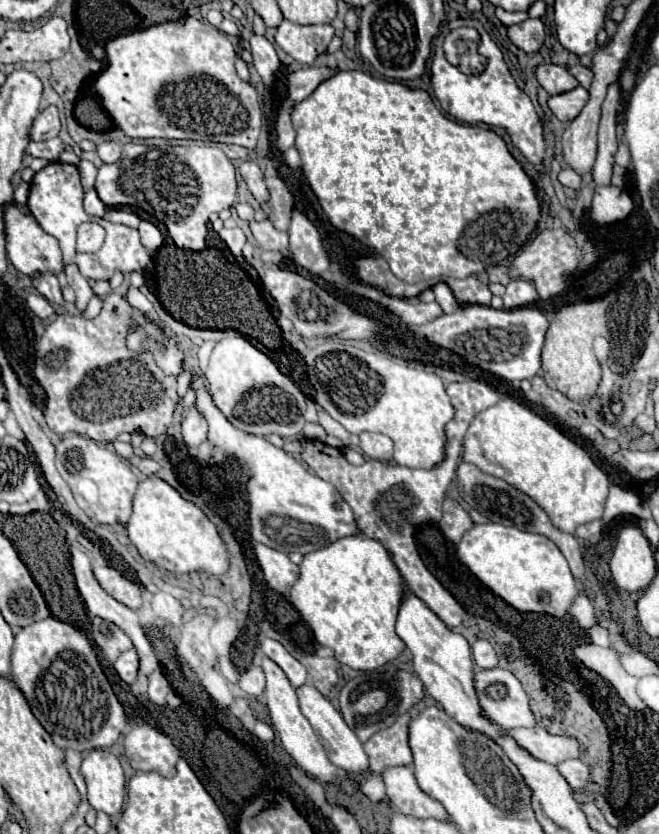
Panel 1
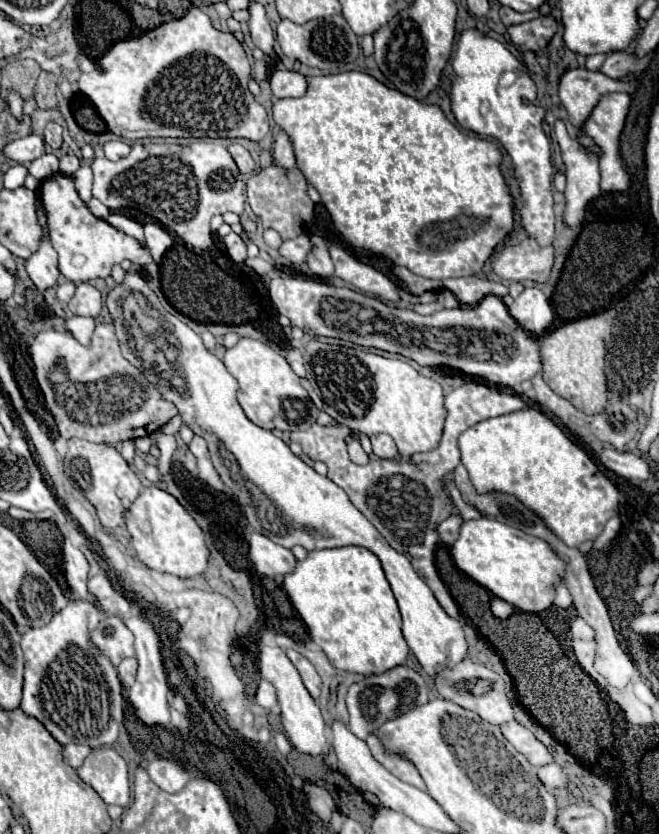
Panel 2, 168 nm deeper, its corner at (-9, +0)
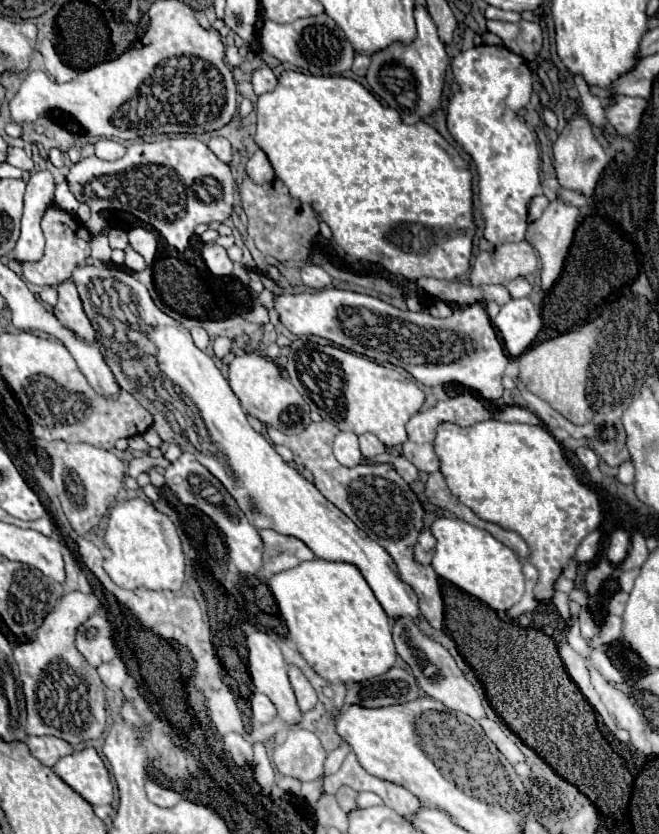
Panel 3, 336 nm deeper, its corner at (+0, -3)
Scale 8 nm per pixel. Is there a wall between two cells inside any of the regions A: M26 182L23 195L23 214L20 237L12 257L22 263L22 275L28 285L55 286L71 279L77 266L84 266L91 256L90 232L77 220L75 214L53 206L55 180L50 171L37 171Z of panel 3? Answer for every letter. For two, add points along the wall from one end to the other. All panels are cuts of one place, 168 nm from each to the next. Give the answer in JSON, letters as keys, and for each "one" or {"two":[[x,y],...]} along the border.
{"A":{"two":[[52,206],[49,205],[41,216],[40,227],[44,237],[41,257],[22,264]]}}

